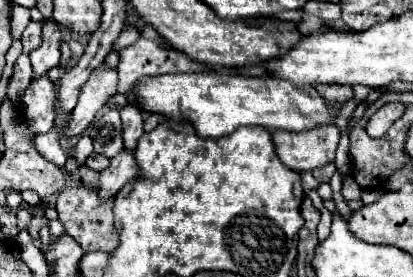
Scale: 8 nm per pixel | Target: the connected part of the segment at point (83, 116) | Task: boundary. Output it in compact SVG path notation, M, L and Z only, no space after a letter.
M102 64L92 72L88 82L80 88L78 104L72 110L72 118L64 130L64 138L72 140L74 136L80 136L92 124L98 110L114 94L116 94L116 68Z

